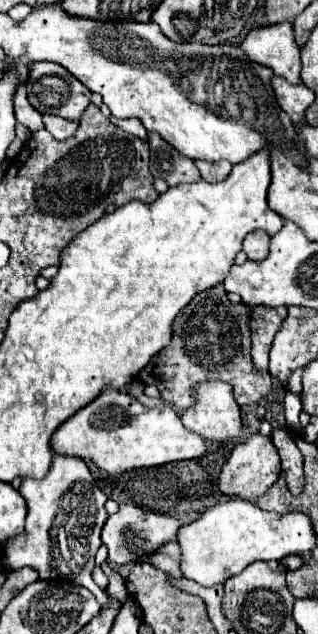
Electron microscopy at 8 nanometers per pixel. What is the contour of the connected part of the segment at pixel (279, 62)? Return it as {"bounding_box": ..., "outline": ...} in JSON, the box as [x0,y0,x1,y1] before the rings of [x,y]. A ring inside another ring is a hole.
{"bounding_box":[242,23,300,85],"outline":[[[290,23],[252,29],[242,49],[252,61],[270,67],[274,75],[284,77],[292,85],[300,83],[300,49]]]}

